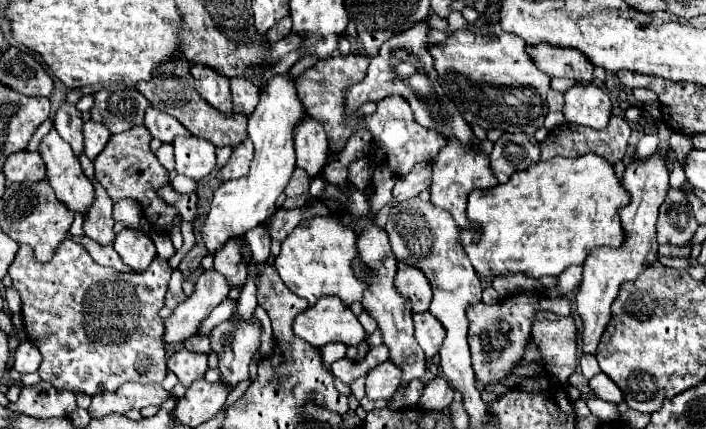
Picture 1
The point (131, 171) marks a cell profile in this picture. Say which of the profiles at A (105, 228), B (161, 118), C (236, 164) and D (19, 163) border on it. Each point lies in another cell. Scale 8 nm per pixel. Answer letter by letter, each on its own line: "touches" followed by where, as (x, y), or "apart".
A: touches (104, 189)
B: touches (148, 131)
C: apart
D: apart

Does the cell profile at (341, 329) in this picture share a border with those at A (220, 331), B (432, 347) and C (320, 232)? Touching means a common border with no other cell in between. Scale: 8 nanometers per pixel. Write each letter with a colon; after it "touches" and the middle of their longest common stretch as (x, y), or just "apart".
A: apart
B: apart
C: touches (331, 295)

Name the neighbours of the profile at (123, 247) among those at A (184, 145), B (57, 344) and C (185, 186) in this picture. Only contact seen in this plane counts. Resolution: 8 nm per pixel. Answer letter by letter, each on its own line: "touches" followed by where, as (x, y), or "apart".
A: apart
B: touches (147, 267)
C: apart

